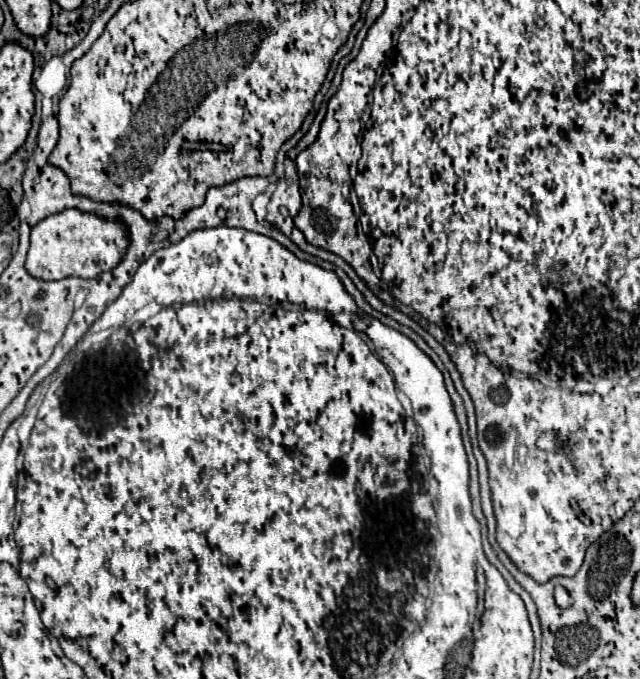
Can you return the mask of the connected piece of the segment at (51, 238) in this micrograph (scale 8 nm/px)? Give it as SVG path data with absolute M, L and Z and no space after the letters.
M64 209L32 227L26 271L46 281L64 279L68 275L84 279L98 277L100 273L114 269L124 259L128 245L130 233L124 221L120 219L110 221L80 209Z

